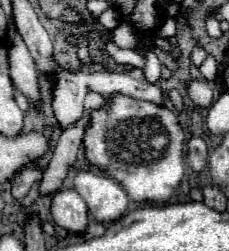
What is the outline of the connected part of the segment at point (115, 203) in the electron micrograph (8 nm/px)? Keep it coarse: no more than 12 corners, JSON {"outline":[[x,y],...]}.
{"outline":[[90,171],[74,189],[100,223],[120,219],[130,203],[120,183]]}

